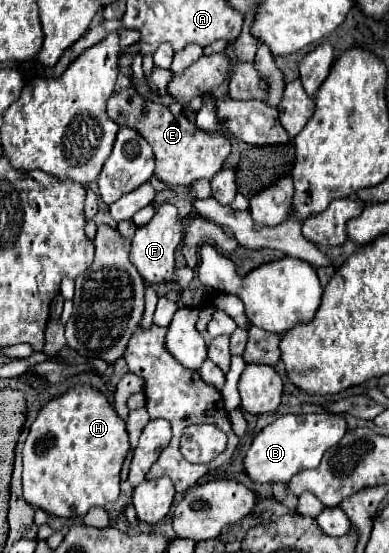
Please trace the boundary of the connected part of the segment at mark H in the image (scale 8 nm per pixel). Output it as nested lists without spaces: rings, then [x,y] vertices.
[[[75,385],[39,409],[23,447],[23,499],[57,517],[85,517],[91,507],[105,507],[119,497],[119,473],[129,451],[123,419],[107,397],[91,385]]]

